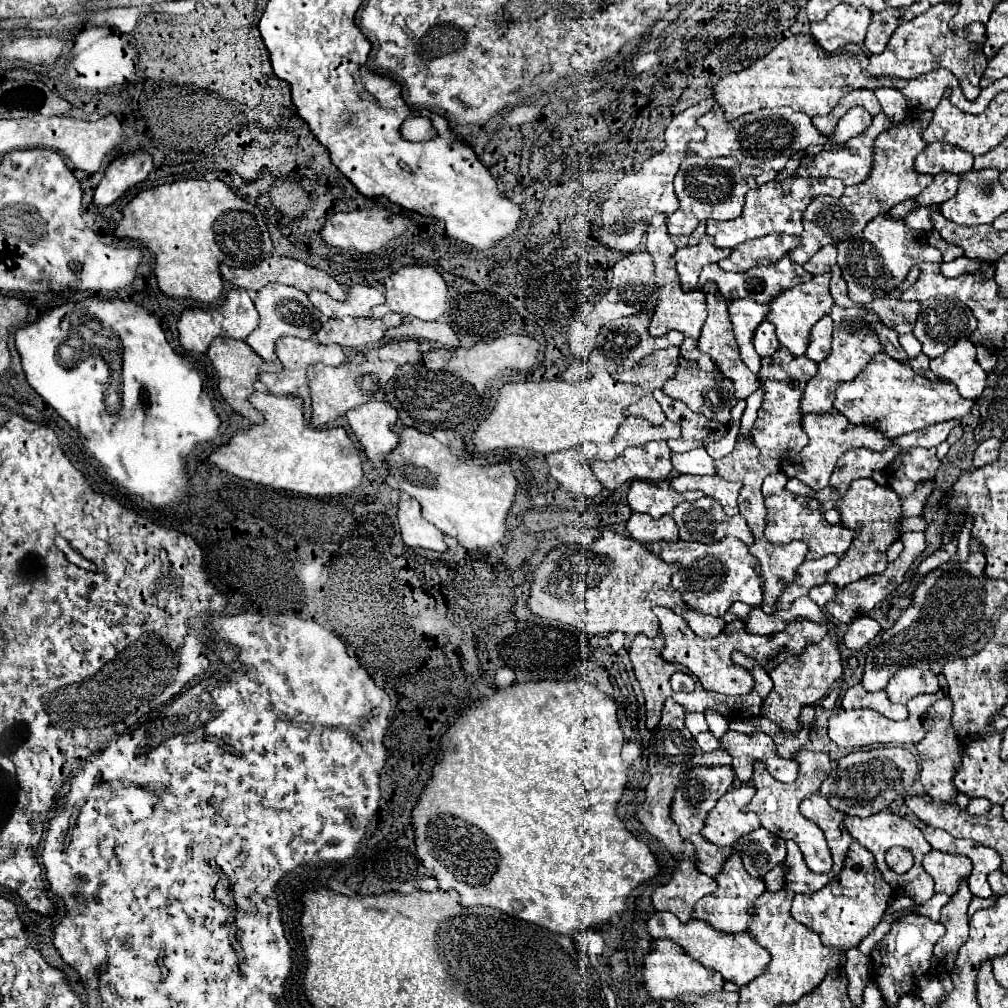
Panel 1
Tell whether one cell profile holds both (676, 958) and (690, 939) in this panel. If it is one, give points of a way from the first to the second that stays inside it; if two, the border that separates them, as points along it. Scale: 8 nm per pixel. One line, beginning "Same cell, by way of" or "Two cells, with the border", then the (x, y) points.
Two cells, with the border (653, 940), (663, 938), (672, 940), (693, 960), (697, 960), (697, 962), (700, 962), (708, 969), (720, 972), (726, 981)

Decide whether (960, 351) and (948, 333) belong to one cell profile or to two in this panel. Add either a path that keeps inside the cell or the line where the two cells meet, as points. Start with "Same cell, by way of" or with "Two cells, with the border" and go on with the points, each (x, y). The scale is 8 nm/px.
Two cells, with the border (930, 359), (944, 354), (957, 340), (961, 338), (969, 339)

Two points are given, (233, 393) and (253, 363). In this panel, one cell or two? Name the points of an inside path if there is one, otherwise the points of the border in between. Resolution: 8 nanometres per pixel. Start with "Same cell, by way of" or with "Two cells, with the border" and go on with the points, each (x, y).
Same cell, by way of (241, 378)

